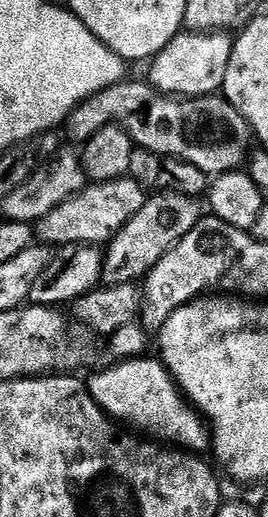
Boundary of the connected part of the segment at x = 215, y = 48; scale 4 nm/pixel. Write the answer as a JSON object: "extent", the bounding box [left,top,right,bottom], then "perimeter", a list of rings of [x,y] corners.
{"extent":[147,31,233,99],"perimeter":[[[181,31],[177,33],[176,38],[174,38],[170,43],[166,43],[166,47],[160,53],[157,53],[155,57],[151,58],[150,66],[152,65],[152,70],[149,71],[149,78],[147,77],[147,80],[150,82],[152,88],[156,89],[160,93],[171,95],[177,99],[187,99],[189,97],[206,97],[209,95],[219,94],[224,88],[226,67],[230,63],[230,55],[232,54],[232,42],[233,38],[224,31],[218,33],[193,33],[191,31]]]}

